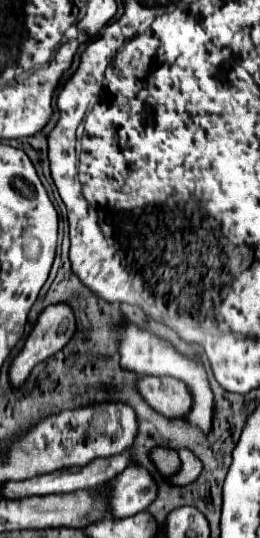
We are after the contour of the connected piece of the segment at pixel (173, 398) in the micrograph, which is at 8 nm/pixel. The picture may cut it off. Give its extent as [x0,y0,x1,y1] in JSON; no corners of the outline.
[138,376,192,418]

